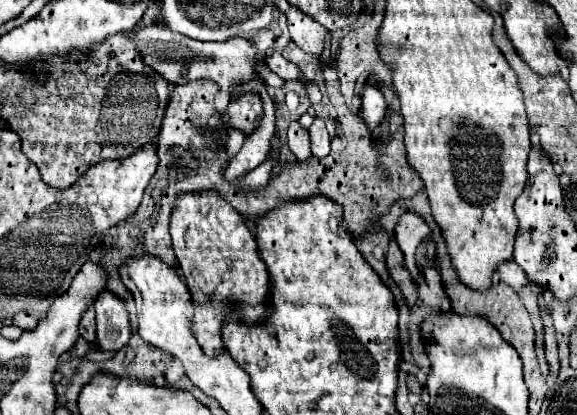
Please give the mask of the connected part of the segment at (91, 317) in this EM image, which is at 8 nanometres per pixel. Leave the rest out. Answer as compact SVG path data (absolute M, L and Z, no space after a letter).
M89 307L87 313L83 313L81 323L79 323L79 335L85 337L87 341L95 341L95 311Z

